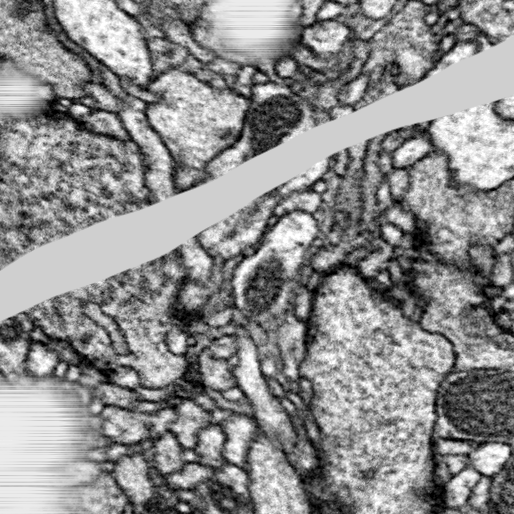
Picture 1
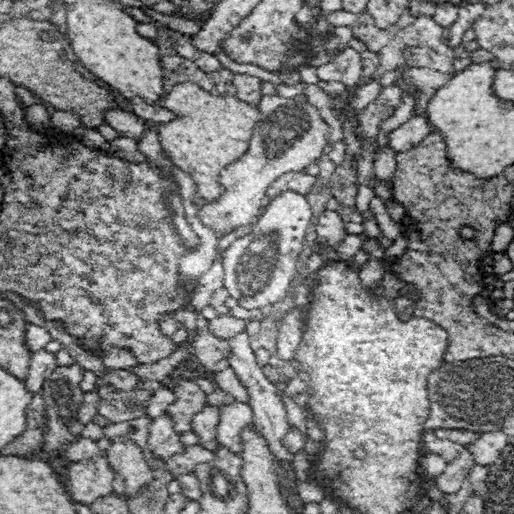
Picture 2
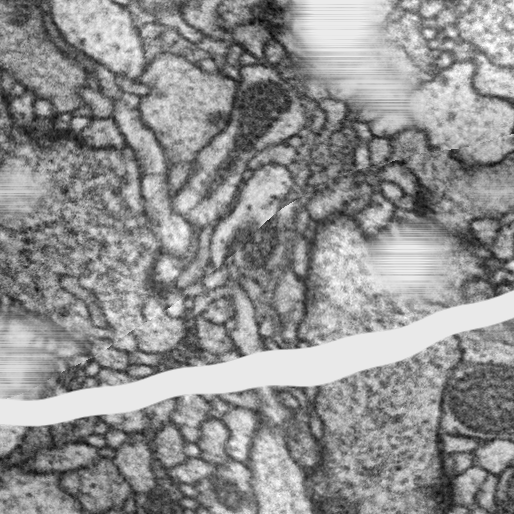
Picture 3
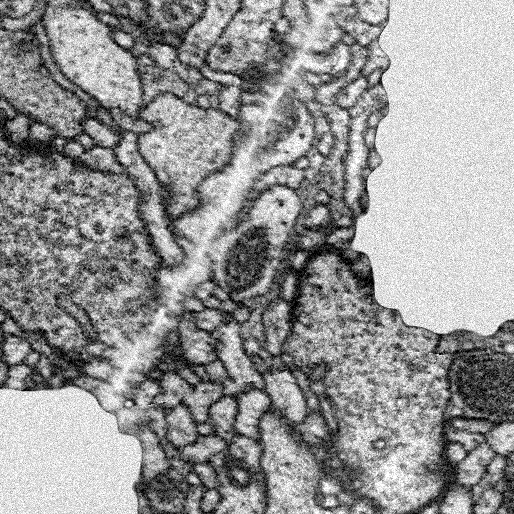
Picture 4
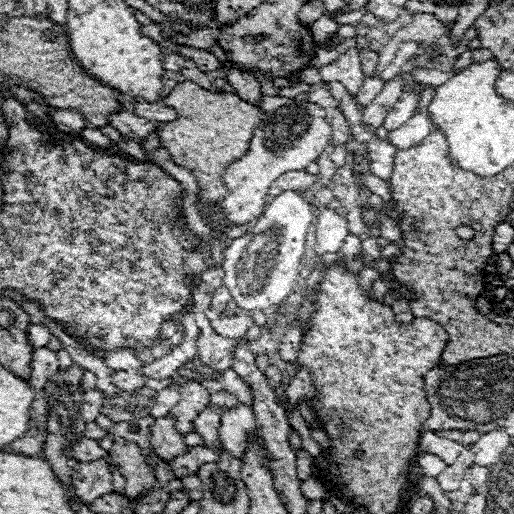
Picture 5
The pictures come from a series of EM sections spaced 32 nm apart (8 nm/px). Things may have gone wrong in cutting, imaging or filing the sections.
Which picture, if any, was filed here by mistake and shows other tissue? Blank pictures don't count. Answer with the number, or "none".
none

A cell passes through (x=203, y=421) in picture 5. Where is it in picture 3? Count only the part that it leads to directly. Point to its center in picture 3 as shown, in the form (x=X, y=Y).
(x=214, y=436)

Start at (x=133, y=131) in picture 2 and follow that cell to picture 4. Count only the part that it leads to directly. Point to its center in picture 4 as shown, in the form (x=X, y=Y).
(x=104, y=137)

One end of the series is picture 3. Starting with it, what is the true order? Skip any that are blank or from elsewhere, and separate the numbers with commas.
3, 1, 4, 2, 5

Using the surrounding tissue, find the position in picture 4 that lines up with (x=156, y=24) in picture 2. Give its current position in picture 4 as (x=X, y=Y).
(x=136, y=34)

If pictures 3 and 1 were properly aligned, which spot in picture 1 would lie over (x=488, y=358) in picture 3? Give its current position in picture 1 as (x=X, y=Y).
(x=482, y=363)

